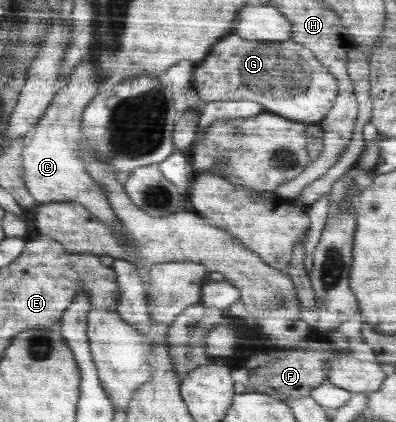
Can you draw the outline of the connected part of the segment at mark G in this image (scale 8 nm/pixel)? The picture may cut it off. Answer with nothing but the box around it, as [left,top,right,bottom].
[192,33,338,123]

